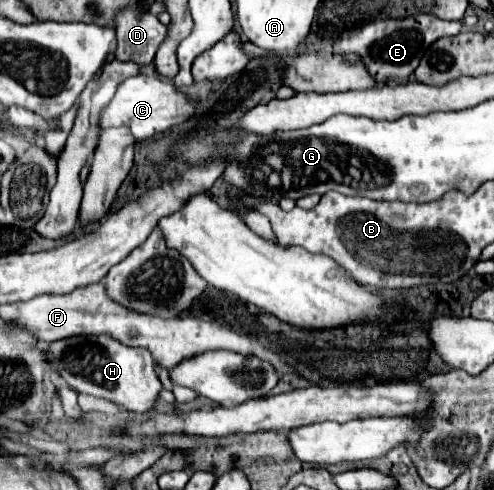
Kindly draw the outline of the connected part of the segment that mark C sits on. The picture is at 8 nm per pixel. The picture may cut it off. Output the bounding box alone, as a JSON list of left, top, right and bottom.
[99,74,193,140]

